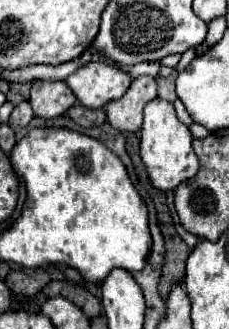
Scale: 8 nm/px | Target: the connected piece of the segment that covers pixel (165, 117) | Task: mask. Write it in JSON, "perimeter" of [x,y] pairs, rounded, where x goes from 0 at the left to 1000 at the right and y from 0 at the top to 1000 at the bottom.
{"perimeter":[[[672,301],[629,325],[629,380],[611,392],[611,477],[646,514],[655,550],[681,574],[760,581],[795,550],[838,544],[865,514],[865,477],[838,453],[838,410],[760,343],[760,319],[716,301]]]}

